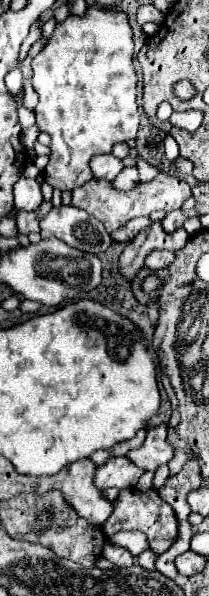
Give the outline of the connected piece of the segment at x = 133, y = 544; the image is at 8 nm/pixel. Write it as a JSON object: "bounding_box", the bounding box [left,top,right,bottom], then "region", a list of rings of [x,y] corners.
{"bounding_box":[111,532,149,556],"region":[[[117,532],[111,540],[113,540],[117,546],[127,548],[133,556],[139,556],[145,548],[149,548],[149,546],[147,546],[147,538],[145,538],[145,534],[141,534],[141,532]]]}

